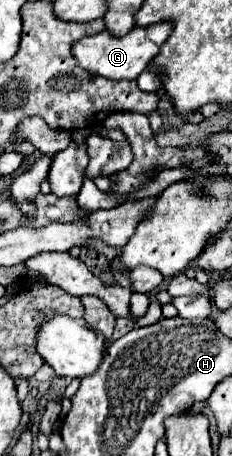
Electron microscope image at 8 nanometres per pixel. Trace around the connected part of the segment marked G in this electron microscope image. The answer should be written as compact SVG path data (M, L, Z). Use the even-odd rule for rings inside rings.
M155 22L149 26L135 26L125 36L113 36L111 32L103 30L95 36L85 36L73 44L73 56L77 58L79 66L91 70L103 78L111 80L135 80L149 62L159 54L161 44L173 32L173 22Z

